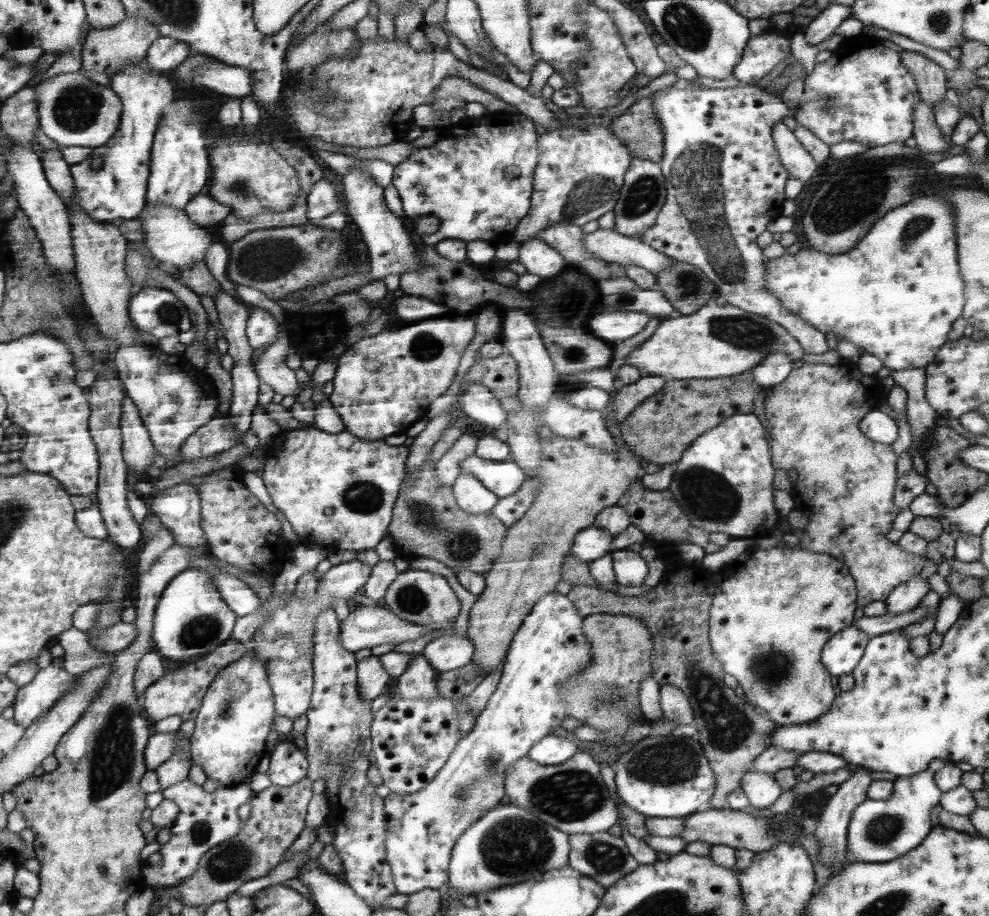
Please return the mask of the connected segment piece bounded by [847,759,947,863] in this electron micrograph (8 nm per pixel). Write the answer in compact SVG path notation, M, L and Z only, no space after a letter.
M947 761L929 762L928 769L909 778L896 778L891 796L887 800L868 800L861 802L852 811L848 822L847 844L859 862L882 863L903 857L923 842L931 830L929 814L931 808L941 797L940 788L935 784L934 773L947 765Z

